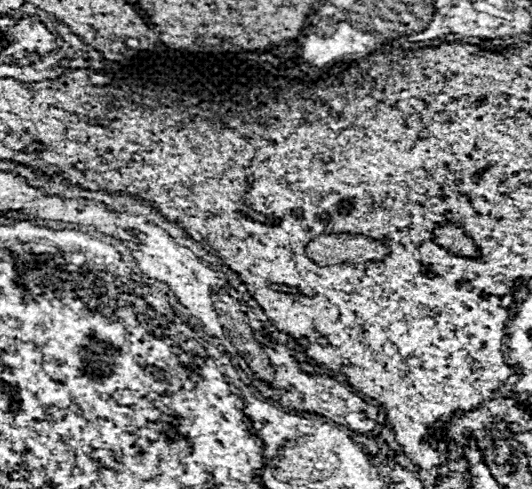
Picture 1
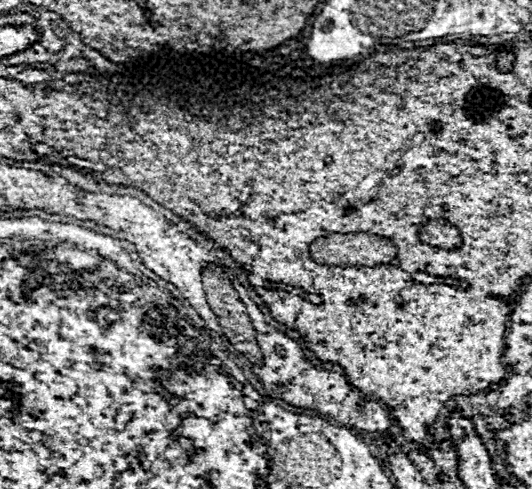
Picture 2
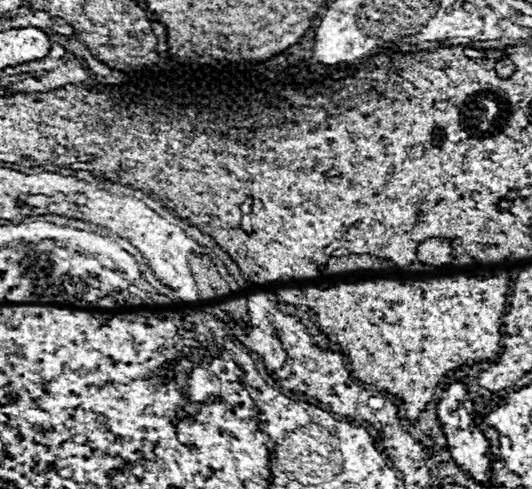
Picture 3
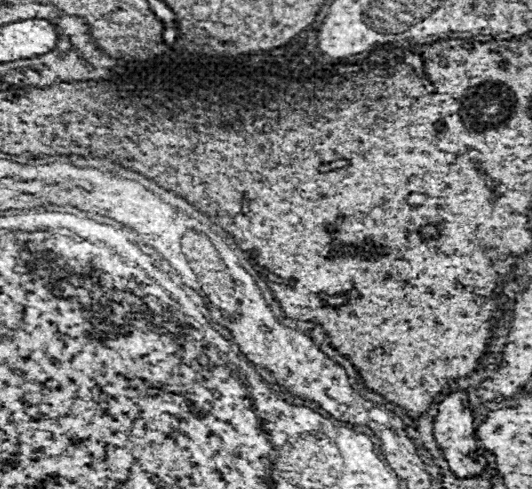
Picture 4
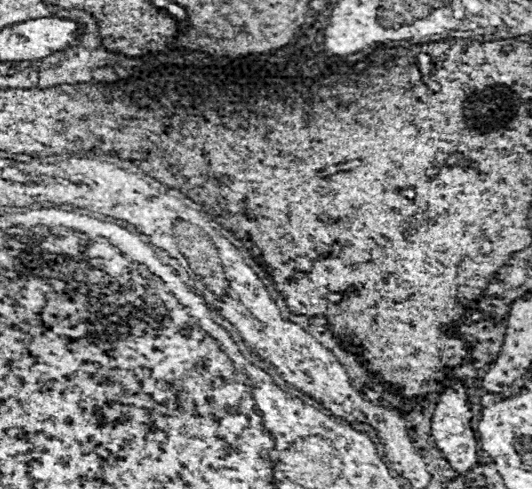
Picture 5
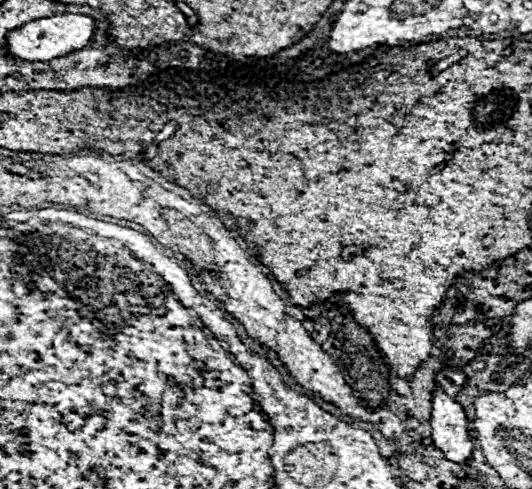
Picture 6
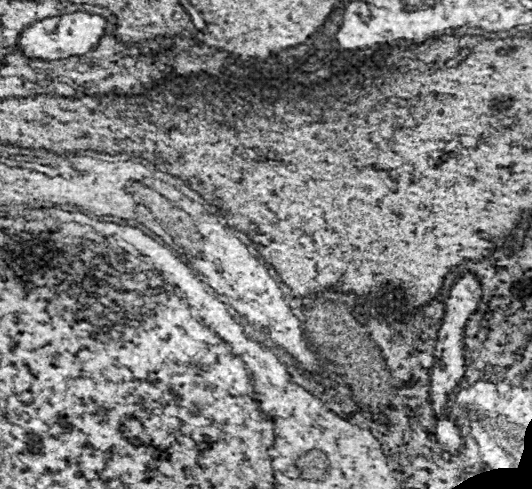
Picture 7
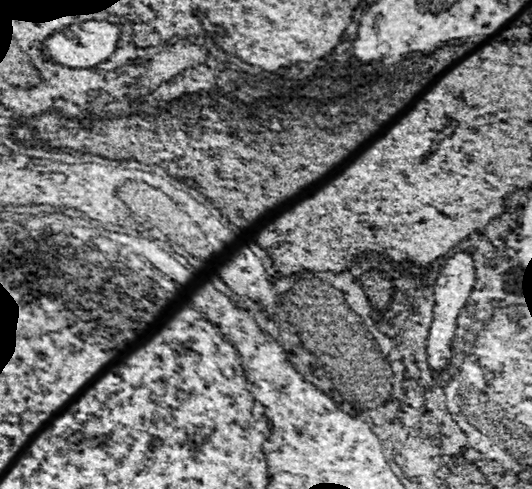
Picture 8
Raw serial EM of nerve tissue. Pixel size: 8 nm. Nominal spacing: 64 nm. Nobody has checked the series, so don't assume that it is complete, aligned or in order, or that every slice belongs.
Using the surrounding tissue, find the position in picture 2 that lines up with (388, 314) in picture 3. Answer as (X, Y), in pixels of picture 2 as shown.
(389, 332)

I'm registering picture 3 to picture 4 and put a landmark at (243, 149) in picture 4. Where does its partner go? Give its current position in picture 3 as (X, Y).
(244, 159)

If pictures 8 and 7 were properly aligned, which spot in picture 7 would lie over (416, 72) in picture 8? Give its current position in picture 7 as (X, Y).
(405, 60)

